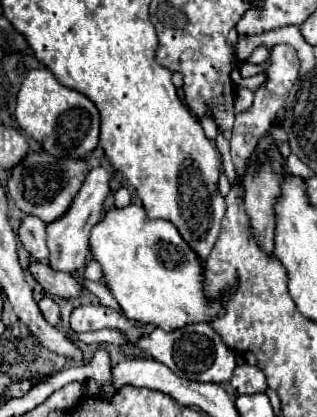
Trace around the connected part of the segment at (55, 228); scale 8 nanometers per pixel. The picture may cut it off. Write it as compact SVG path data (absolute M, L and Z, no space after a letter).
M94 167L80 193L76 195L74 203L70 205L70 209L66 211L64 217L60 217L58 221L48 225L48 251L50 251L50 267L56 271L78 271L84 267L86 257L90 255L88 251L88 237L90 237L90 229L100 221L102 217L102 205L110 193L110 171L106 167Z

